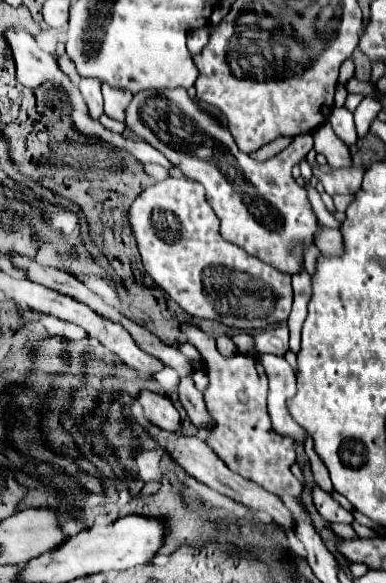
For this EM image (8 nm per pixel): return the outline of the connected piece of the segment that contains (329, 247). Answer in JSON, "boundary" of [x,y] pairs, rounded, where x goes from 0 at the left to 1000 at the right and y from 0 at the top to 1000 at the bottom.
{"boundary":[[[832,386],[832,400],[816,410],[816,420],[845,439],[881,439],[889,434],[889,410],[878,393],[847,393]]]}

